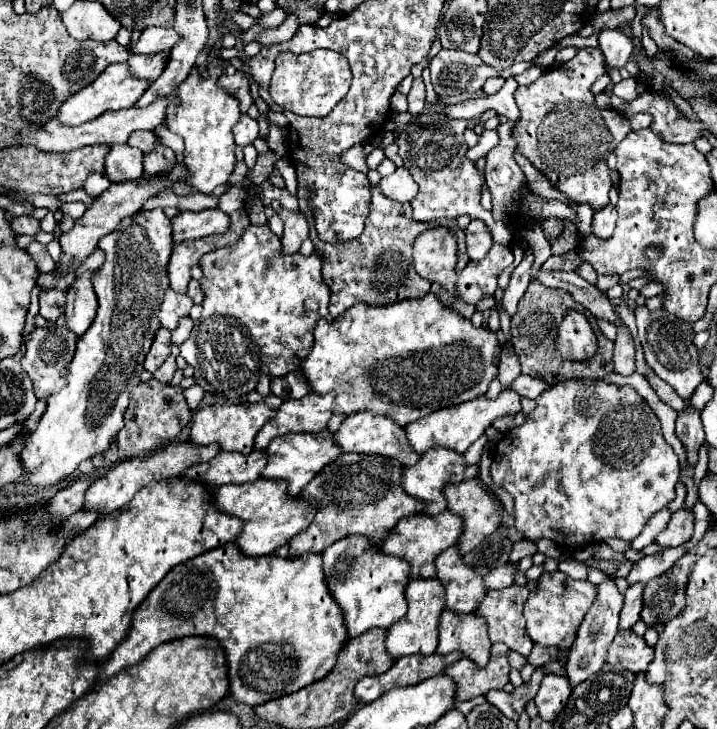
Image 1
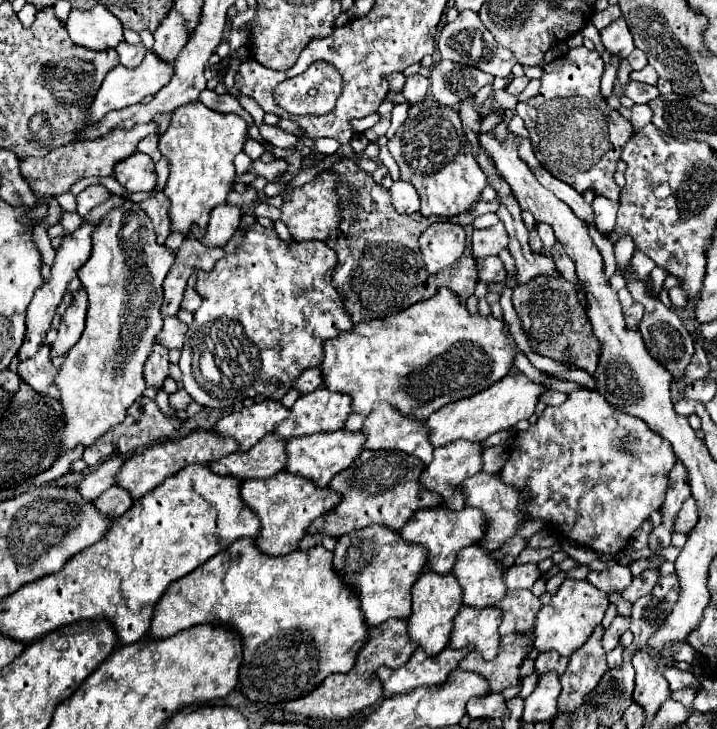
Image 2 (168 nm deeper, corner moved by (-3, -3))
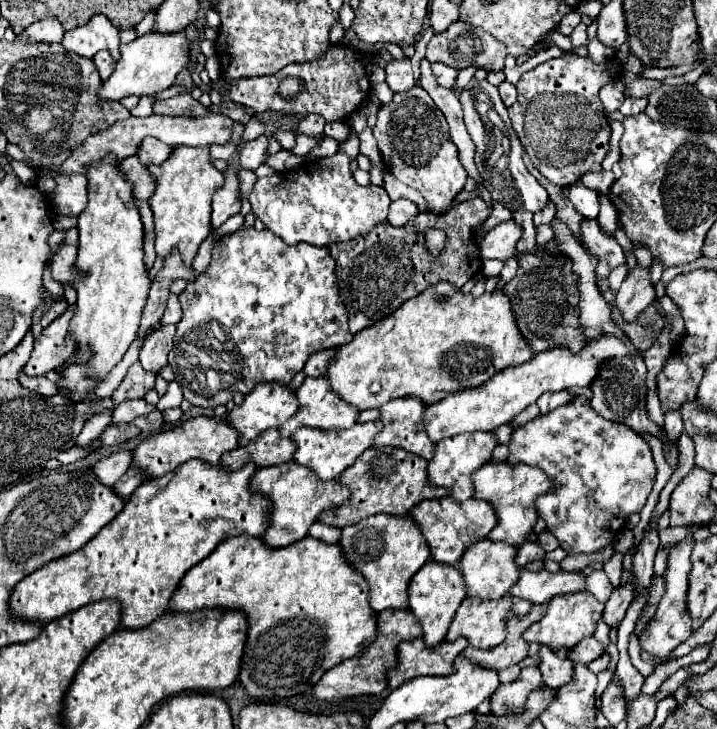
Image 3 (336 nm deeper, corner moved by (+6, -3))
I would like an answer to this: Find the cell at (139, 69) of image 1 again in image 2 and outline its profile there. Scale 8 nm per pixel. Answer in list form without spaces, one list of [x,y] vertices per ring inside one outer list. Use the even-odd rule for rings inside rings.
[[[171,8],[169,14],[159,24],[159,28],[153,32],[153,36],[155,36],[155,46],[153,46],[155,54],[161,60],[173,62],[189,40],[185,18],[175,8]]]

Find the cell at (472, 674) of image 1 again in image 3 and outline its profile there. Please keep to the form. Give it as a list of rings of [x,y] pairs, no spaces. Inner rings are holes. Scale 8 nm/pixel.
[[[536,604],[536,608],[532,608],[528,616],[512,618],[506,622],[506,640],[502,644],[498,644],[496,648],[490,648],[490,650],[480,650],[480,648],[468,646],[462,652],[462,656],[474,664],[480,664],[482,668],[496,670],[496,672],[518,664],[520,660],[524,660],[528,656],[528,644],[522,640],[522,634],[526,632],[526,628],[530,624],[540,620],[544,612],[546,612],[546,604]]]

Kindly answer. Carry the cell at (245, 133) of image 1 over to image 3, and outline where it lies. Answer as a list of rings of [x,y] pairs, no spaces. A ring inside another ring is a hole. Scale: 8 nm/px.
[[[260,136],[252,142],[246,142],[238,154],[240,158],[240,166],[246,170],[254,170],[258,168],[264,160],[266,160],[266,148],[268,148],[268,138]]]

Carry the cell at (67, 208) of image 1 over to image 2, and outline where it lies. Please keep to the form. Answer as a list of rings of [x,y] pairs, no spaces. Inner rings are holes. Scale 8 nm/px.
[[[93,184],[87,186],[81,194],[77,194],[77,214],[85,216],[91,208],[99,206],[101,202],[105,202],[109,198],[109,190],[103,184]]]

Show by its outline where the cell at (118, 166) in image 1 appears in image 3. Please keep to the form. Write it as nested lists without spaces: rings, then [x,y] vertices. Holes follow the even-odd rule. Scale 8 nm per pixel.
[[[128,156],[126,160],[120,162],[120,172],[122,176],[130,182],[134,198],[148,200],[154,192],[154,178],[148,174],[146,166],[138,160],[138,156]]]

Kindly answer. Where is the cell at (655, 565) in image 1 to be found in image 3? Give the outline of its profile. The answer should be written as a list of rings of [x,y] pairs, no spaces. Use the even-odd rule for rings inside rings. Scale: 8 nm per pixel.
[[[626,582],[626,584],[618,586],[612,592],[610,600],[606,602],[606,608],[604,608],[604,614],[602,614],[606,624],[608,626],[618,626],[620,620],[624,618],[626,610],[628,610],[628,606],[632,604],[632,600],[634,600],[634,584]]]

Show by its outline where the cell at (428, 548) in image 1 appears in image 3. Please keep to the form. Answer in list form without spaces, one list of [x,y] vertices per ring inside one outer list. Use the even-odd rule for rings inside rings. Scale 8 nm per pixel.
[[[450,496],[438,498],[438,500],[422,500],[418,506],[410,510],[410,518],[422,530],[428,542],[432,560],[440,564],[456,564],[470,544],[484,540],[488,532],[496,526],[496,514],[492,506],[484,504],[484,500],[474,500],[474,498],[464,502],[452,500]]]

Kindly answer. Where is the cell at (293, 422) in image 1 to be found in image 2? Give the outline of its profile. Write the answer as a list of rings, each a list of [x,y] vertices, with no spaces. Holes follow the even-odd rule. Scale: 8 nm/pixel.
[[[321,386],[299,396],[289,418],[275,428],[275,434],[289,440],[293,436],[341,430],[351,412],[351,398],[347,394]]]

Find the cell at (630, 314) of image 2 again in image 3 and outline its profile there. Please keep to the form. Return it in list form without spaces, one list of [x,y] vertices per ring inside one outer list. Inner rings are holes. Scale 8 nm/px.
[[[636,266],[616,292],[614,308],[622,312],[624,320],[634,322],[636,316],[654,302],[654,298],[656,296],[654,296],[654,284],[650,282],[650,272],[646,268]]]

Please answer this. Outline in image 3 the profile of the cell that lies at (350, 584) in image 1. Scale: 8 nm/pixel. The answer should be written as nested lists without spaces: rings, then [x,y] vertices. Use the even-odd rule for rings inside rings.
[[[376,514],[360,520],[354,526],[342,528],[340,548],[346,562],[358,570],[370,588],[370,608],[380,614],[386,608],[406,610],[408,608],[408,584],[410,578],[428,562],[430,552],[428,544],[412,524],[410,516],[390,516],[390,514]]]

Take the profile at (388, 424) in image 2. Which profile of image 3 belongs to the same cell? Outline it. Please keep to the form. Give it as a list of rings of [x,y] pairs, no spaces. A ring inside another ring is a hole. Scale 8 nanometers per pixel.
[[[396,398],[380,408],[384,430],[376,436],[374,446],[394,446],[424,460],[432,460],[434,442],[428,438],[422,424],[424,404],[418,398]]]

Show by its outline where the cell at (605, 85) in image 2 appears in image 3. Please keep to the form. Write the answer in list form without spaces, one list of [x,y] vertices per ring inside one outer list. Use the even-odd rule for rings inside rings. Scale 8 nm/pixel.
[[[596,38],[588,44],[588,50],[590,50],[590,58],[594,62],[608,62],[608,60],[614,58],[614,50],[604,46],[604,44],[600,44]]]

